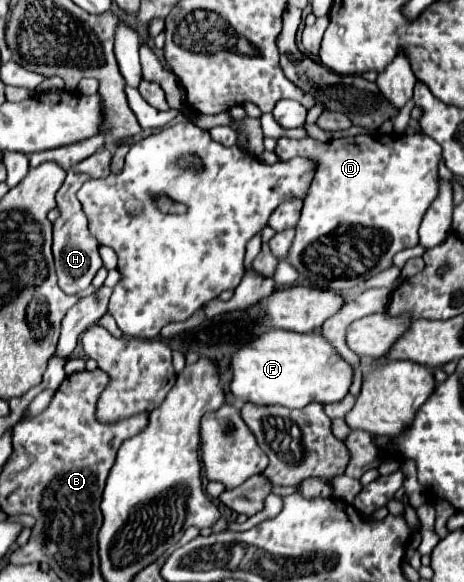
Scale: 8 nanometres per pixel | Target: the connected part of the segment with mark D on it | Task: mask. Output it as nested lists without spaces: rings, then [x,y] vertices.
[[[357,135],[321,143],[311,137],[277,139],[275,153],[280,161],[300,156],[317,159],[315,179],[305,195],[297,235],[293,239],[287,261],[299,271],[303,281],[315,283],[317,289],[341,293],[357,285],[359,279],[369,279],[387,267],[395,253],[415,247],[419,243],[419,225],[439,193],[437,163],[441,159],[441,145],[431,137],[417,135]]]

